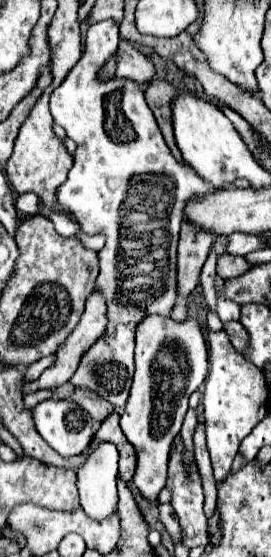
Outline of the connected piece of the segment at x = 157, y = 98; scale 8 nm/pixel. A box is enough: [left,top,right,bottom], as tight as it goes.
[145,79,181,159]

